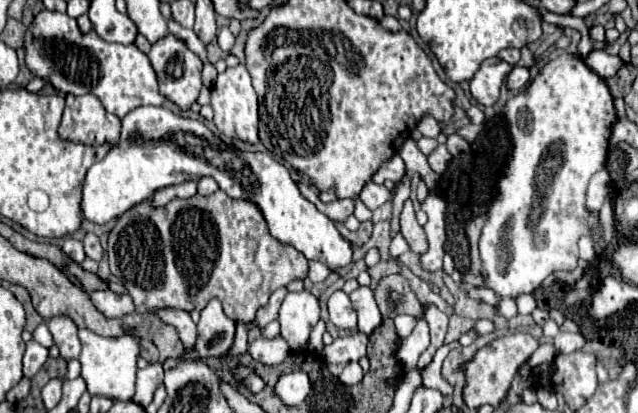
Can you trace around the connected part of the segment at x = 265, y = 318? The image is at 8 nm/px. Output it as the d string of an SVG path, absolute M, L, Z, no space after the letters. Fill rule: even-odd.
M285 287L277 289L277 291L271 295L269 303L267 303L267 305L263 305L261 309L257 309L255 319L253 319L251 323L253 323L255 327L263 329L267 323L275 321L275 319L277 319L277 313L279 313L279 305L281 305L281 301L285 299L285 295L287 295L287 289L285 289Z

